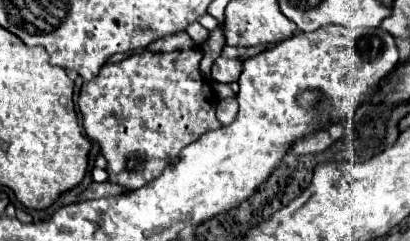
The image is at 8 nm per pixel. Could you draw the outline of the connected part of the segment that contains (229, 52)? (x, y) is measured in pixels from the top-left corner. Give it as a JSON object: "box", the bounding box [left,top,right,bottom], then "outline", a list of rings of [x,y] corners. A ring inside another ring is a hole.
{"box":[221,46,271,58],"outline":[[[225,46],[221,56],[225,58],[239,58],[239,56],[253,56],[253,54],[259,54],[261,50],[265,48],[271,48],[271,46],[261,46],[261,48],[233,48],[233,46]]]}

